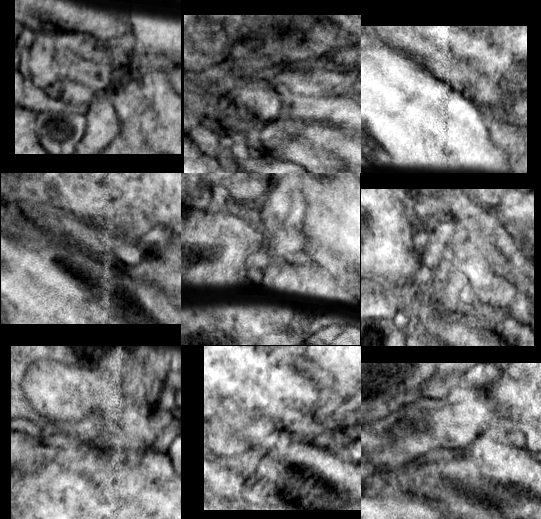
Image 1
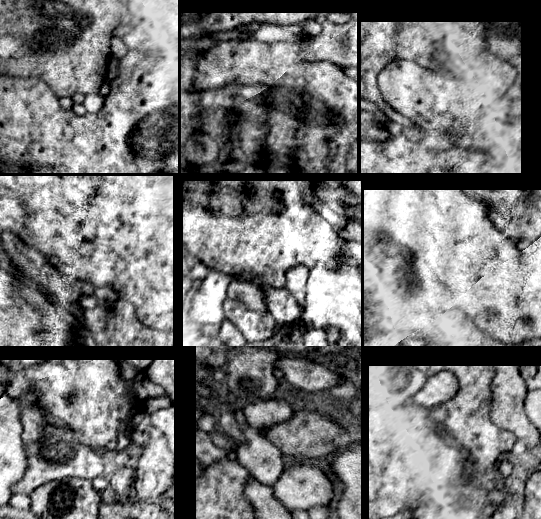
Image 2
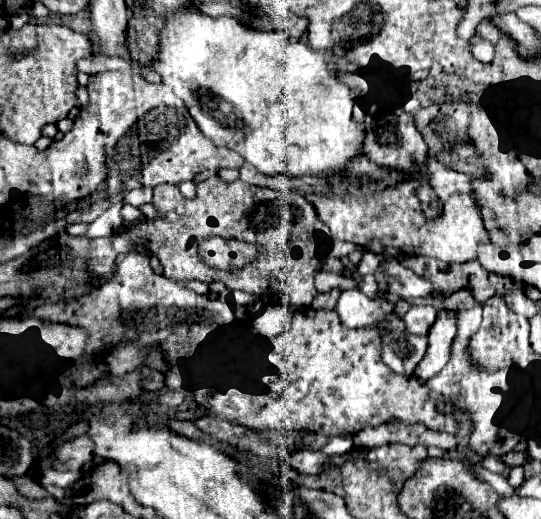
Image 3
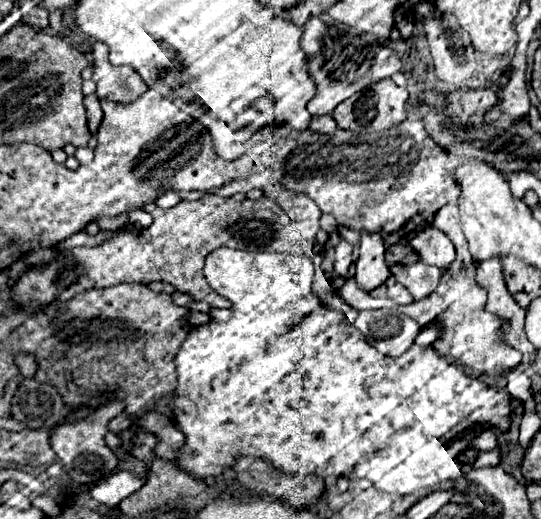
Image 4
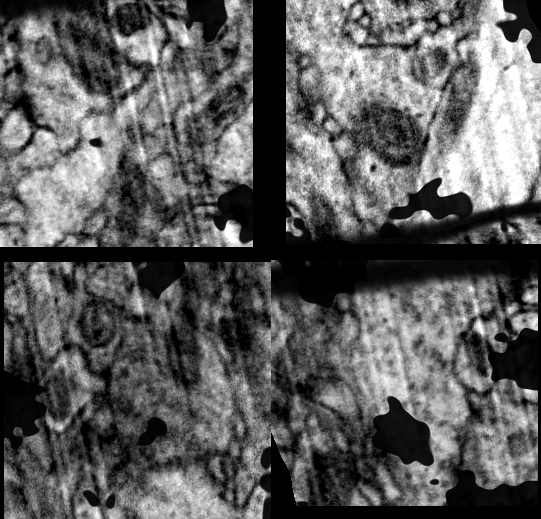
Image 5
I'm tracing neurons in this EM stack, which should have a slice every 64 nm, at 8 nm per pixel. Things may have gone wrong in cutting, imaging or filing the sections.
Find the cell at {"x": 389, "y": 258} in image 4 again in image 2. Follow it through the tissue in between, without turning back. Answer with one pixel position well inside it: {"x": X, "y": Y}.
{"x": 249, "y": 293}

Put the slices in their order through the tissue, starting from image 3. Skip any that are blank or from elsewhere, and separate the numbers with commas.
3, 1, 2, 4, 5

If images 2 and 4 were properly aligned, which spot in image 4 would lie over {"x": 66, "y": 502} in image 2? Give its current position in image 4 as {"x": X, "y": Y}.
{"x": 372, "y": 110}

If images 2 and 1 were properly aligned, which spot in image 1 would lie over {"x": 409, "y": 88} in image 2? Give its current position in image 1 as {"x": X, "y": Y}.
{"x": 53, "y": 390}

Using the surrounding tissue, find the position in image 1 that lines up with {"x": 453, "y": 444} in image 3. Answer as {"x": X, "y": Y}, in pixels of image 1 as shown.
{"x": 299, "y": 416}

